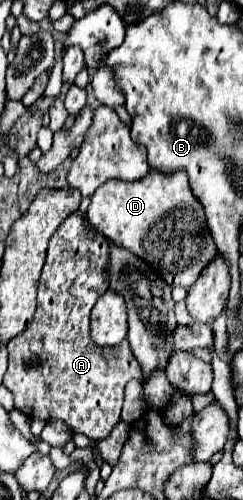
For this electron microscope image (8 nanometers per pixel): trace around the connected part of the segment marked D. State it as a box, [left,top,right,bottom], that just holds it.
[85,169,217,287]

